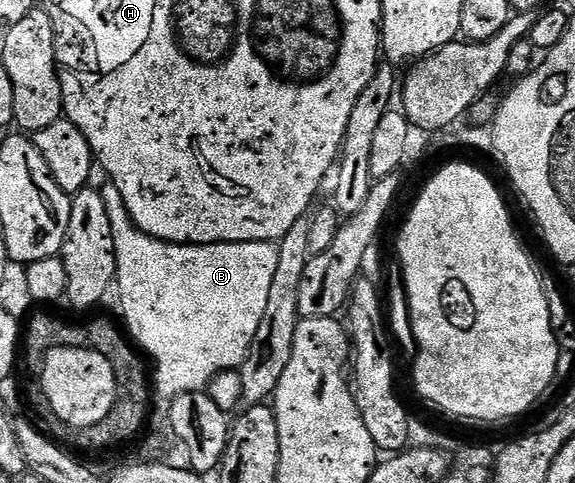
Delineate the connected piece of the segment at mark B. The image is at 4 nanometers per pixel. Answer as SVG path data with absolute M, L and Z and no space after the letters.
M114 188L106 189L100 194L105 200L113 234L114 285L117 290L119 286L119 306L127 321L126 333L149 362L151 357L154 393L174 400L179 394L202 391L223 370L238 370L269 300L269 284L273 284L273 272L277 272L278 245L274 242L214 242L208 246L178 246L175 242L162 242L141 233L125 209L121 194Z

